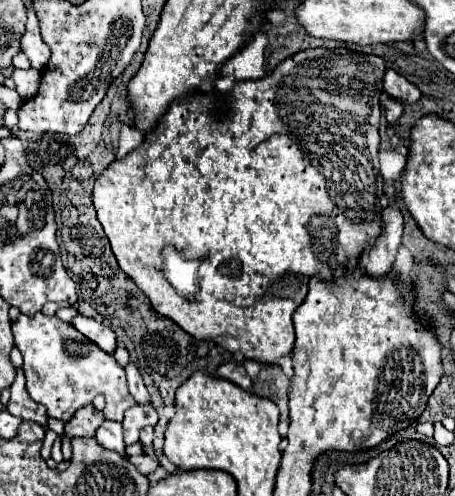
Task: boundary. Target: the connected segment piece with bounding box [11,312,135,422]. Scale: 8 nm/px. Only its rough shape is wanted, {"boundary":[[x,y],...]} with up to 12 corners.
{"boundary":[[57,316],[11,324],[29,396],[69,422],[97,394],[121,422],[125,370]]}

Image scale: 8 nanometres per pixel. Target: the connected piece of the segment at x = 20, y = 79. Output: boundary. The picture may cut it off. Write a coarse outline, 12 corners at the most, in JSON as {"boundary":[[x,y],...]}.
{"boundary":[[13,70],[19,96],[27,102],[37,94],[41,72]]}

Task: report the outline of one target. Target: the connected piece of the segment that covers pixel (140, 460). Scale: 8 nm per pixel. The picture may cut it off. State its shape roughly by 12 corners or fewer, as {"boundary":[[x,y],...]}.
{"boundary":[[149,454],[129,456],[141,474],[153,472],[159,464]]}

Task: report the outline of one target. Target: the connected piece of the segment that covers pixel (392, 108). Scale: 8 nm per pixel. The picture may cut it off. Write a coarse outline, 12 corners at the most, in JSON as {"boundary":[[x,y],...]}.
{"boundary":[[381,96],[387,104],[385,110],[387,124],[397,126],[403,114],[403,104]]}

